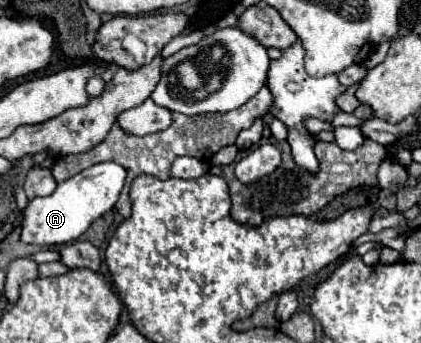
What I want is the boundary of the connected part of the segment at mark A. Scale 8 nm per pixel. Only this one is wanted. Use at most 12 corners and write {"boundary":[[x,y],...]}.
{"boundary":[[102,162],[30,200],[22,242],[78,240],[114,208],[124,166]]}

